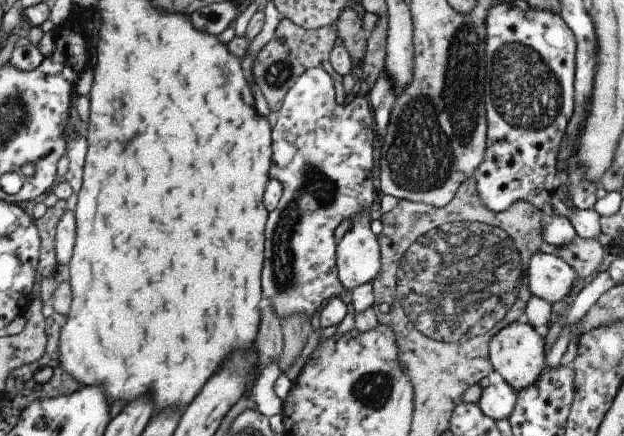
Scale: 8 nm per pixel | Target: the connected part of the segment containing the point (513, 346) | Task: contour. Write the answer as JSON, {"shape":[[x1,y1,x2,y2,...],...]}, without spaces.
{"shape":[[520,319,504,326,489,339,488,359,492,370,498,372,511,388,519,391,537,380,538,374,543,368,544,346,542,332]]}

